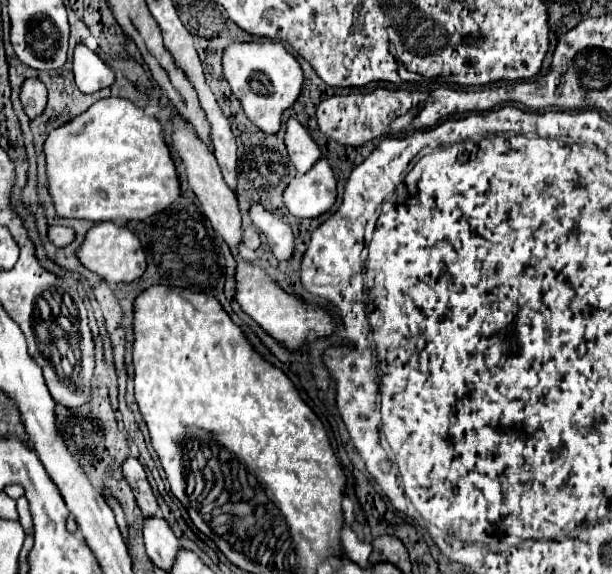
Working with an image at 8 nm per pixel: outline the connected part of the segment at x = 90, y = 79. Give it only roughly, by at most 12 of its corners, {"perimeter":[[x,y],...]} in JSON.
{"perimeter":[[83,43],[73,51],[81,93],[115,81],[113,71]]}

